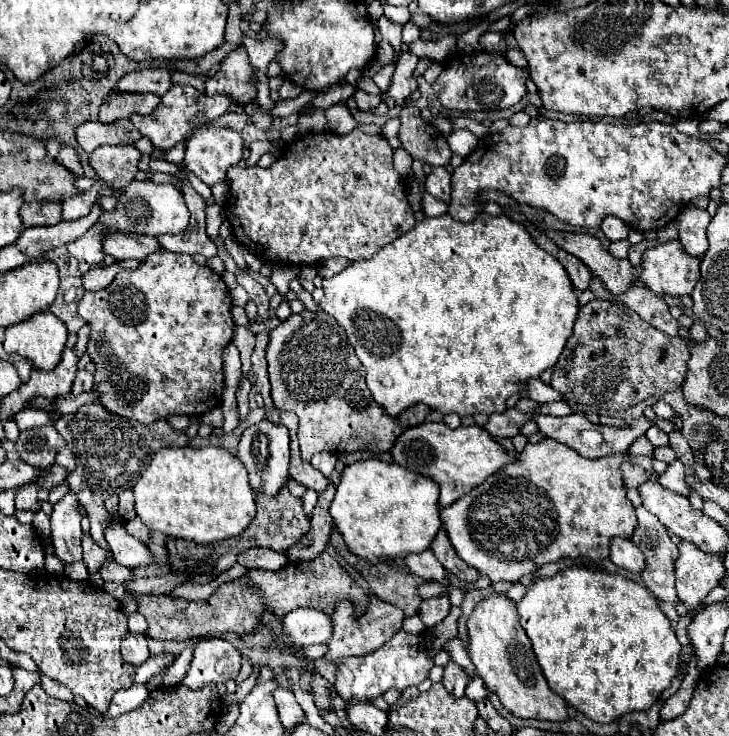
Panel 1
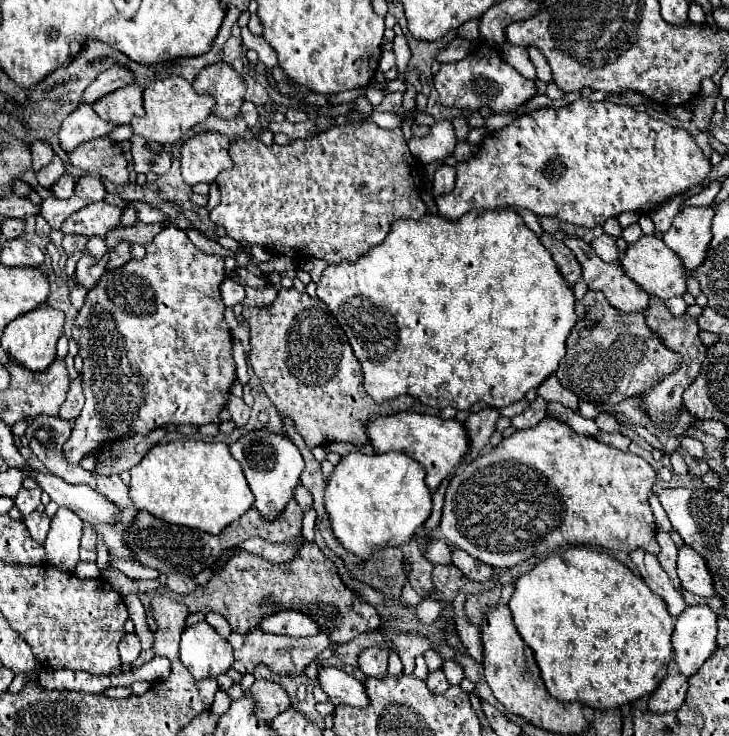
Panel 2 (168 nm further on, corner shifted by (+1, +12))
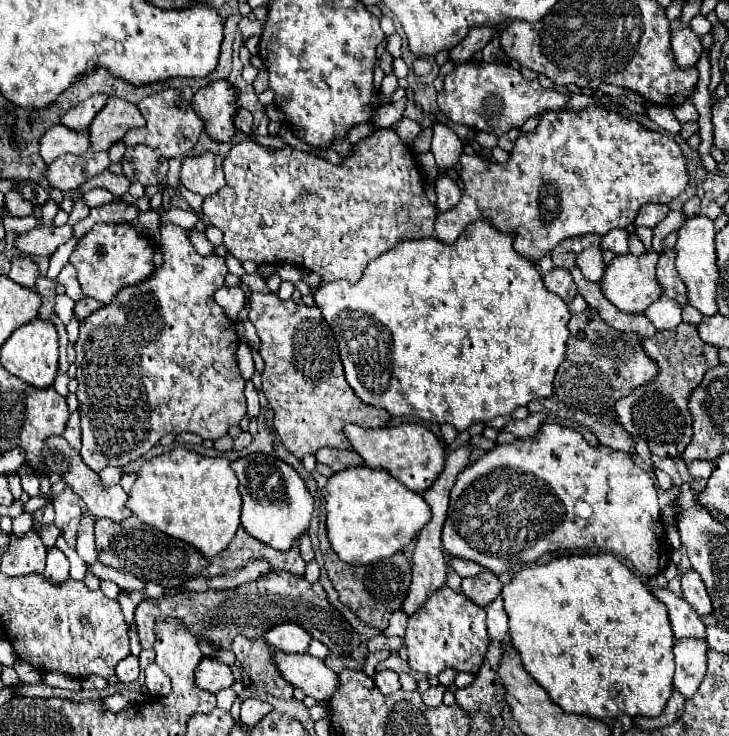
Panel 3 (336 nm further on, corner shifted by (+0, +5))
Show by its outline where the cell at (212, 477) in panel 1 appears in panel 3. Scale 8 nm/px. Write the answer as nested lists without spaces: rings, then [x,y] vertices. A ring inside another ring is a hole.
[[[178,447],[178,449],[172,449],[168,453],[162,453],[154,459],[150,459],[150,461],[146,461],[140,467],[126,507],[138,519],[142,519],[142,523],[152,525],[154,529],[158,529],[158,531],[162,531],[162,533],[166,533],[174,539],[190,543],[204,557],[214,557],[216,553],[220,553],[234,539],[234,533],[240,525],[242,495],[238,491],[238,477],[234,475],[228,459],[224,459],[224,457],[204,457],[196,451]]]

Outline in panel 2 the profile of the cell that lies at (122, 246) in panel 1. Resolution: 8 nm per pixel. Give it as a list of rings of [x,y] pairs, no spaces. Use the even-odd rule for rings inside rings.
[[[95,202],[75,214],[71,214],[63,224],[63,234],[83,234],[83,236],[105,236],[121,218],[121,208],[107,204],[107,202]]]

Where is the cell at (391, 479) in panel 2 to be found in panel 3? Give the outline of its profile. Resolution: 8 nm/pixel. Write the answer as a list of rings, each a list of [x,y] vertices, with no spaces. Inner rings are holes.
[[[346,467],[328,479],[322,493],[326,499],[328,539],[338,557],[348,565],[370,565],[402,551],[430,521],[430,507],[422,495],[410,491],[388,471]]]

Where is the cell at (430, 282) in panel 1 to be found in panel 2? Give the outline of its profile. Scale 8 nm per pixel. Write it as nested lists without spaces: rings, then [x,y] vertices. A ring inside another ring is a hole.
[[[469,210],[465,216],[461,216],[455,222],[431,214],[419,220],[399,218],[391,224],[391,232],[383,240],[383,244],[367,252],[365,258],[359,258],[353,264],[327,266],[323,270],[321,282],[317,284],[317,296],[329,306],[331,314],[345,330],[353,354],[361,364],[365,390],[375,402],[409,394],[417,398],[421,404],[437,410],[443,410],[447,406],[453,406],[455,410],[469,410],[475,402],[487,402],[487,404],[495,404],[493,408],[503,408],[517,400],[523,400],[531,388],[541,386],[545,378],[555,374],[559,360],[565,356],[565,340],[571,334],[571,328],[575,326],[577,320],[573,310],[575,296],[571,288],[565,284],[565,280],[561,280],[561,276],[557,276],[557,266],[553,264],[553,258],[549,256],[547,248],[541,244],[535,232],[531,232],[525,226],[523,218],[513,210]]]

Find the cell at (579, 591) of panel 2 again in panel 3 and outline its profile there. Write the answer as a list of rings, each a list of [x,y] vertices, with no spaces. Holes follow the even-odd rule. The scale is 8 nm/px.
[[[610,553],[602,555],[568,555],[568,557],[558,557],[552,559],[546,565],[536,565],[530,569],[522,569],[514,573],[512,581],[504,585],[502,589],[502,599],[504,599],[504,609],[508,613],[508,625],[510,625],[510,639],[512,645],[520,651],[524,669],[548,691],[552,701],[562,707],[564,713],[578,713],[578,715],[588,715],[594,719],[614,719],[622,713],[636,717],[636,715],[646,715],[654,717],[658,711],[664,709],[670,693],[672,693],[672,675],[674,675],[674,655],[672,655],[672,645],[674,645],[674,633],[670,627],[668,611],[666,605],[648,591],[648,587],[626,567],[620,563]]]

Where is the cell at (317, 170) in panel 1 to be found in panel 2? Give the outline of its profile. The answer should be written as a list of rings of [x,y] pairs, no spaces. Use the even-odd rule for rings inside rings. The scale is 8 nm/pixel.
[[[365,120],[351,122],[341,128],[293,140],[287,146],[265,146],[259,138],[235,140],[229,146],[233,170],[217,176],[215,184],[221,192],[221,202],[209,212],[209,220],[227,230],[227,236],[239,244],[261,246],[273,254],[313,256],[327,264],[355,262],[371,248],[379,246],[397,218],[419,220],[427,208],[419,196],[419,162],[409,152],[401,128],[383,130]]]

